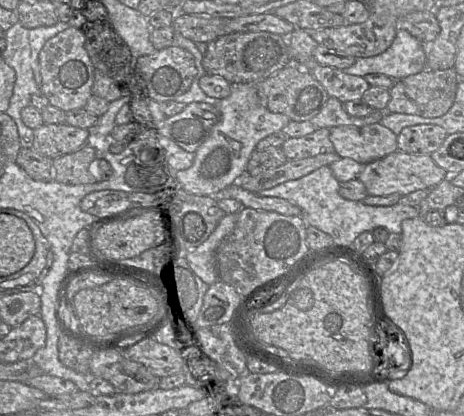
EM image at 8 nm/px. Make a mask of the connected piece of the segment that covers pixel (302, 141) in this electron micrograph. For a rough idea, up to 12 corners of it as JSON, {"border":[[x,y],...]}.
{"border":[[329,128],[288,138],[281,149],[288,160],[333,153]]}

